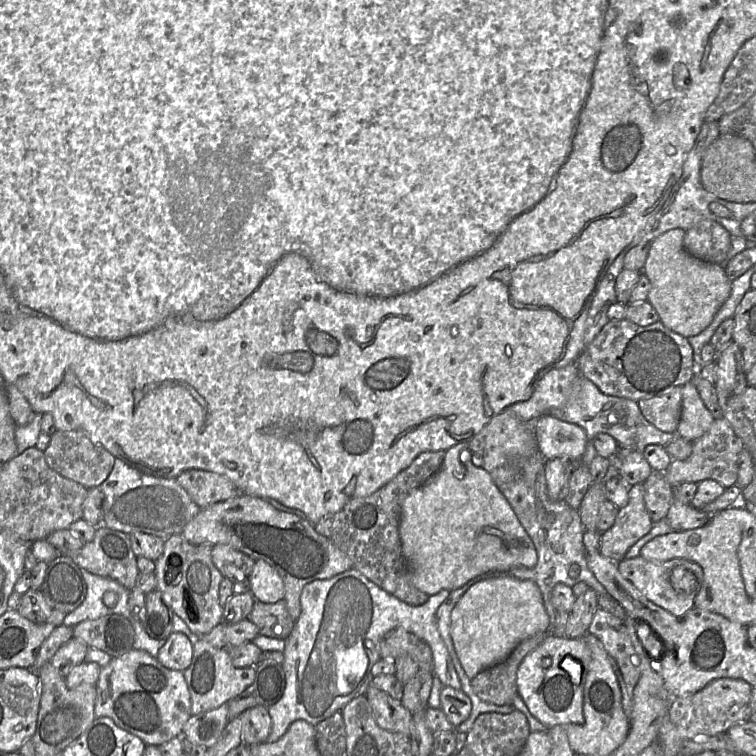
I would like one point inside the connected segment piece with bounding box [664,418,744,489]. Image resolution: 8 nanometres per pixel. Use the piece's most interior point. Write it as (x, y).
(714, 456)

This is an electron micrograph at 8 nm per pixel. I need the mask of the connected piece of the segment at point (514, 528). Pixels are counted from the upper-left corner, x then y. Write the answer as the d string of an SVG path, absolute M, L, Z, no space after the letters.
M468 442L451 447L445 451L439 471L402 503L399 523L402 555L412 584L429 596L441 590L456 590L488 572L509 571L516 567L533 568L537 564L538 554L532 539L490 474L476 461Z

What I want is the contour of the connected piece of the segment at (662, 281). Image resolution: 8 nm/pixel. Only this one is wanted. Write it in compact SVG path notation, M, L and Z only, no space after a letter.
M675 228L652 240L642 273L650 281L647 301L656 310L662 324L689 338L701 333L713 321L717 311L730 296L732 280L727 276L724 265L705 262L688 254L683 247L684 235L685 230Z

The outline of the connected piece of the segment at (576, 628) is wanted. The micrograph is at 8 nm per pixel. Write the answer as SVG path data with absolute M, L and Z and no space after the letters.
M592 588L576 598L569 613L566 637L577 639L588 633L594 614L599 608L597 600L598 594Z

